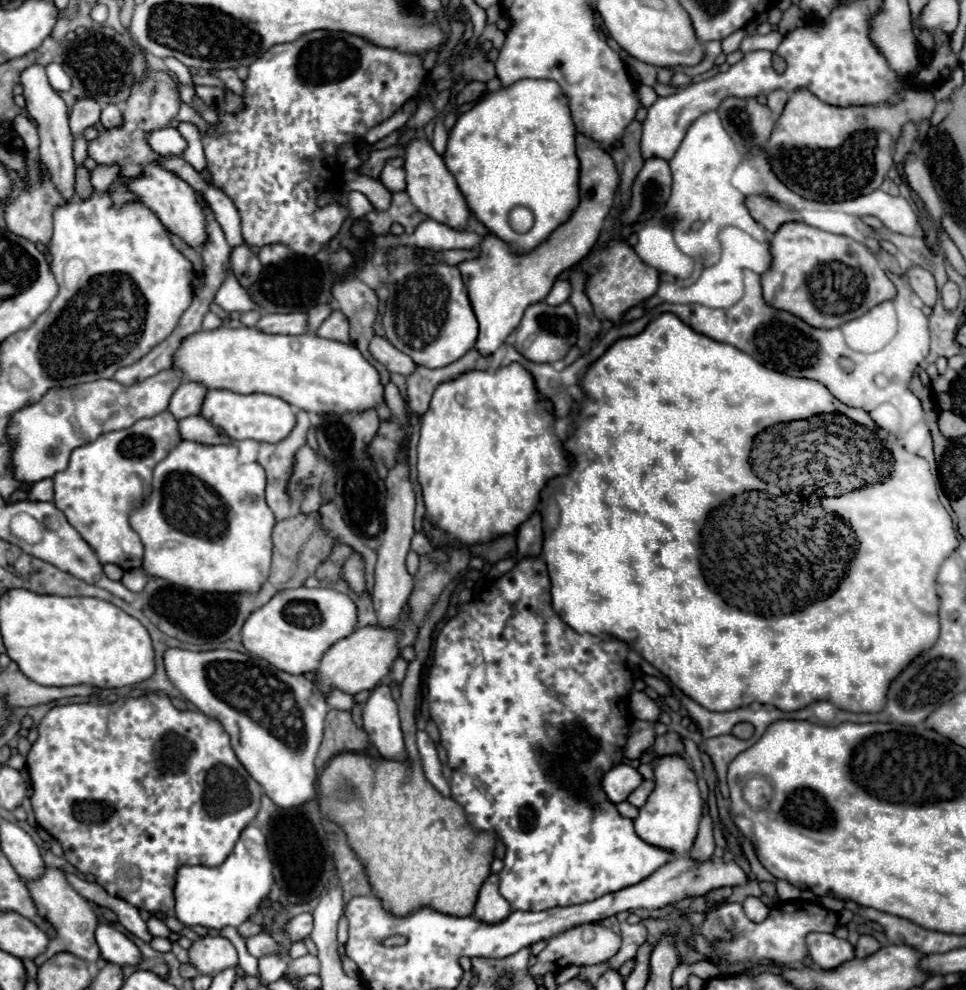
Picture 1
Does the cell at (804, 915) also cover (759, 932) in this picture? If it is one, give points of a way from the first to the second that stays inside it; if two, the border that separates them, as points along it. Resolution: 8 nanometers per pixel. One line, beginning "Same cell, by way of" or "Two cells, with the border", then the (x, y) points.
Same cell, by way of (797, 926)

